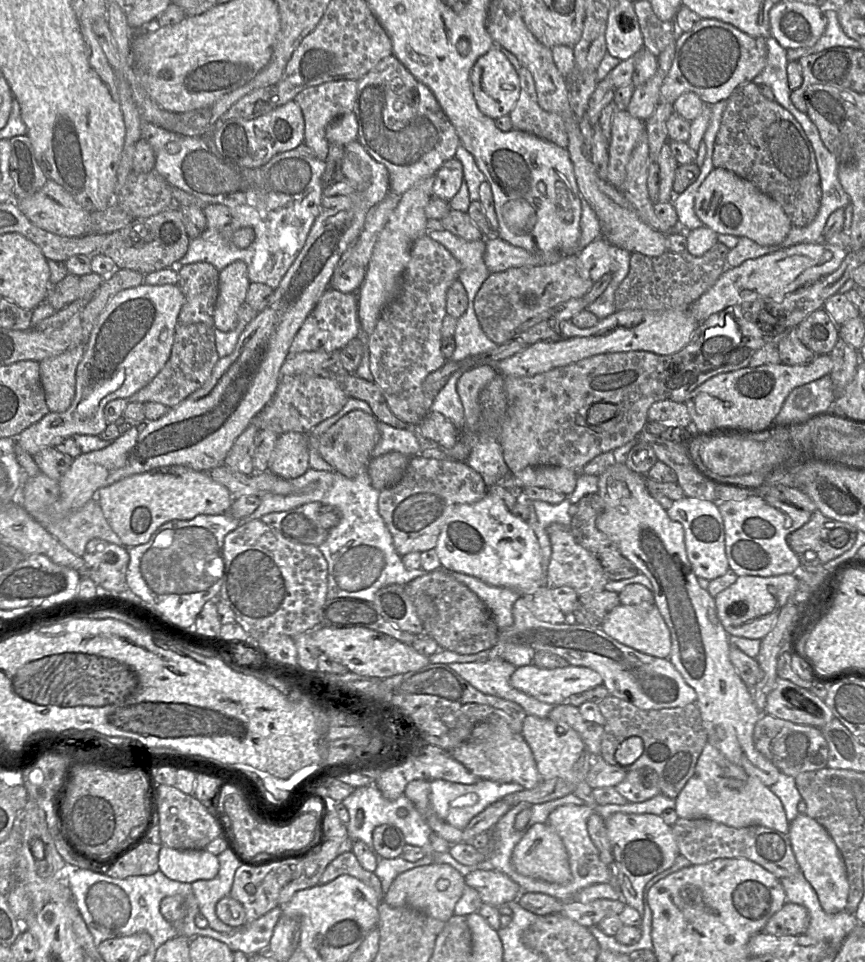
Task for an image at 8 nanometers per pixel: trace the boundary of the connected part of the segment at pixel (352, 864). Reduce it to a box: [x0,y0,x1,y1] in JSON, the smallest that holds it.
[319,851,384,901]

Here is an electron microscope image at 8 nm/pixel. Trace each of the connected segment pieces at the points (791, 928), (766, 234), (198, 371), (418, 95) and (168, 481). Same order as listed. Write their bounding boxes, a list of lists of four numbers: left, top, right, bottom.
[[763,902,809,936],[694,168,792,246],[129,323,220,407],[353,54,461,195],[95,465,234,548]]

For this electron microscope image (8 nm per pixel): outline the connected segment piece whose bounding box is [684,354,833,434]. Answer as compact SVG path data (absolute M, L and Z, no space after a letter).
M827 354L816 355L807 364L764 364L720 373L694 389L684 403L691 416L693 429L698 434L720 430L767 430L793 389L830 375L832 367L832 360Z

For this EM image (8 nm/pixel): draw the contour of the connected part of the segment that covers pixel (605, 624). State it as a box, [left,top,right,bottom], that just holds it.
[601,604,670,658]

